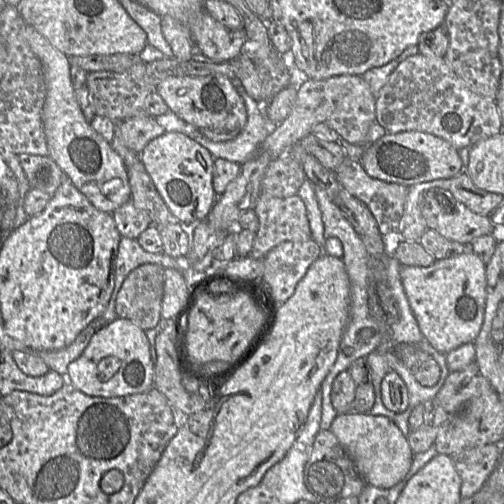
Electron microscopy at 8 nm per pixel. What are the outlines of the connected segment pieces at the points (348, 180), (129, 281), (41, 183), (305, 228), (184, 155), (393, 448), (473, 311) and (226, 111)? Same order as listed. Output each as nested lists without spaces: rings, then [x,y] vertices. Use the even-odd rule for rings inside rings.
[[[346,157],[334,171],[338,182],[353,196],[364,202],[373,214],[382,236],[397,231],[404,213],[408,186],[386,182],[367,174],[361,162]]]
[[[146,263],[132,270],[117,294],[115,311],[144,331],[157,328],[164,294],[164,268]]]
[[[21,154],[19,162],[30,187],[51,197],[62,182],[68,180],[68,177],[49,156]]]
[[[260,193],[254,212],[258,217],[259,227],[256,232],[252,250],[247,257],[263,259],[271,249],[284,241],[307,241],[311,239],[306,208],[298,195],[278,198]]]
[[[166,131],[146,145],[140,161],[179,223],[198,224],[206,220],[217,199],[212,184],[215,158],[206,148],[182,133]]]
[[[350,412],[339,414],[332,422],[330,430],[352,459],[366,485],[389,489],[406,476],[412,465],[414,453],[407,437],[385,416]]]
[[[470,249],[429,266],[400,265],[402,285],[419,329],[436,351],[447,354],[465,343],[473,343],[478,336],[485,312],[485,266]]]
[[[170,76],[157,84],[156,91],[170,111],[194,126],[211,141],[233,140],[246,125],[247,112],[244,101],[232,81],[225,76]]]

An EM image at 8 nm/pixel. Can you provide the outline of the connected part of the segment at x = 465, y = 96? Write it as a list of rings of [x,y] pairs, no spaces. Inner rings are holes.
[[[421,53],[407,57],[390,74],[375,100],[376,122],[386,133],[420,131],[433,134],[450,143],[457,150],[502,132],[501,117],[496,101],[474,93],[449,67],[444,57]]]

